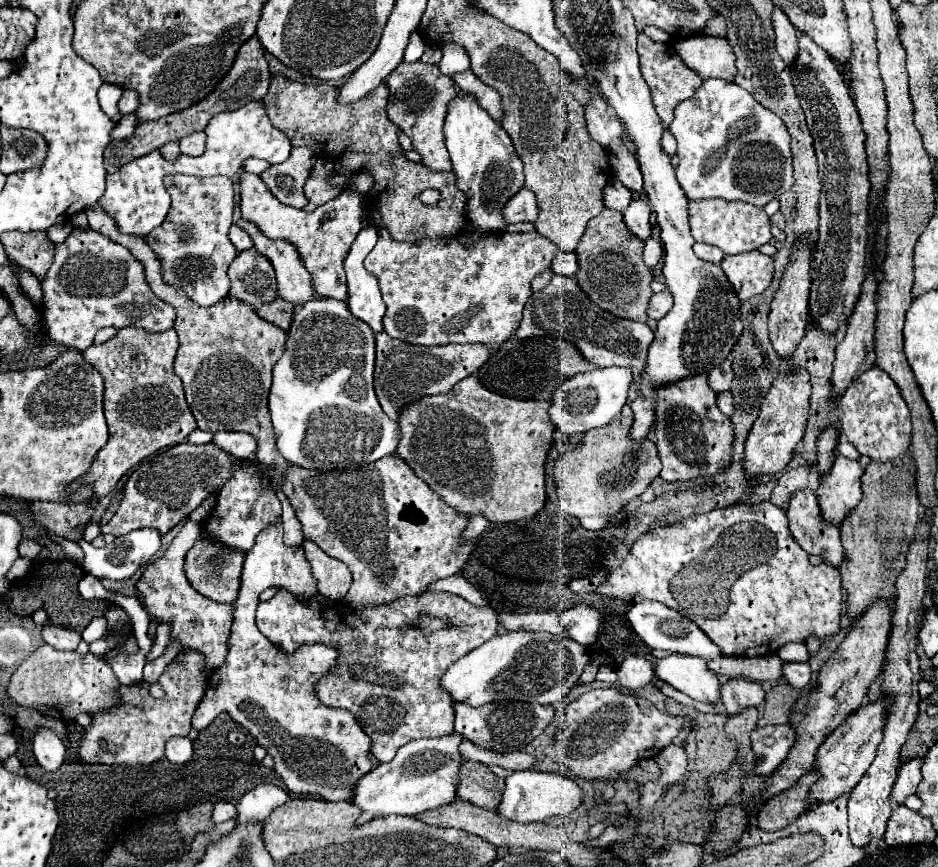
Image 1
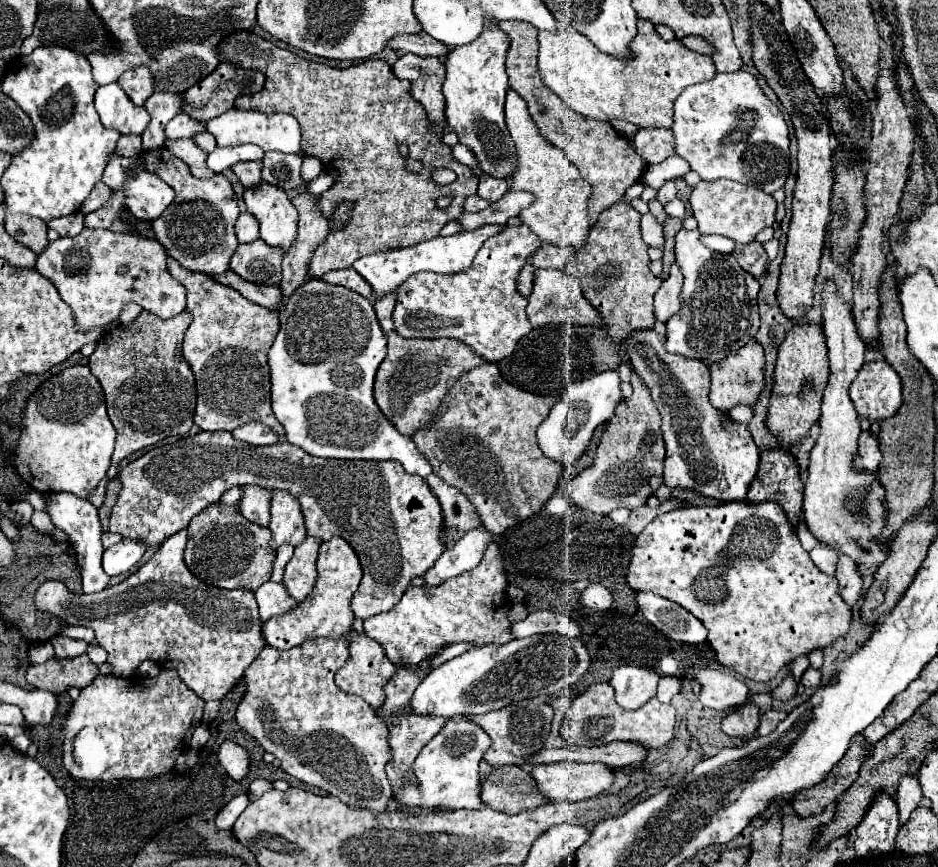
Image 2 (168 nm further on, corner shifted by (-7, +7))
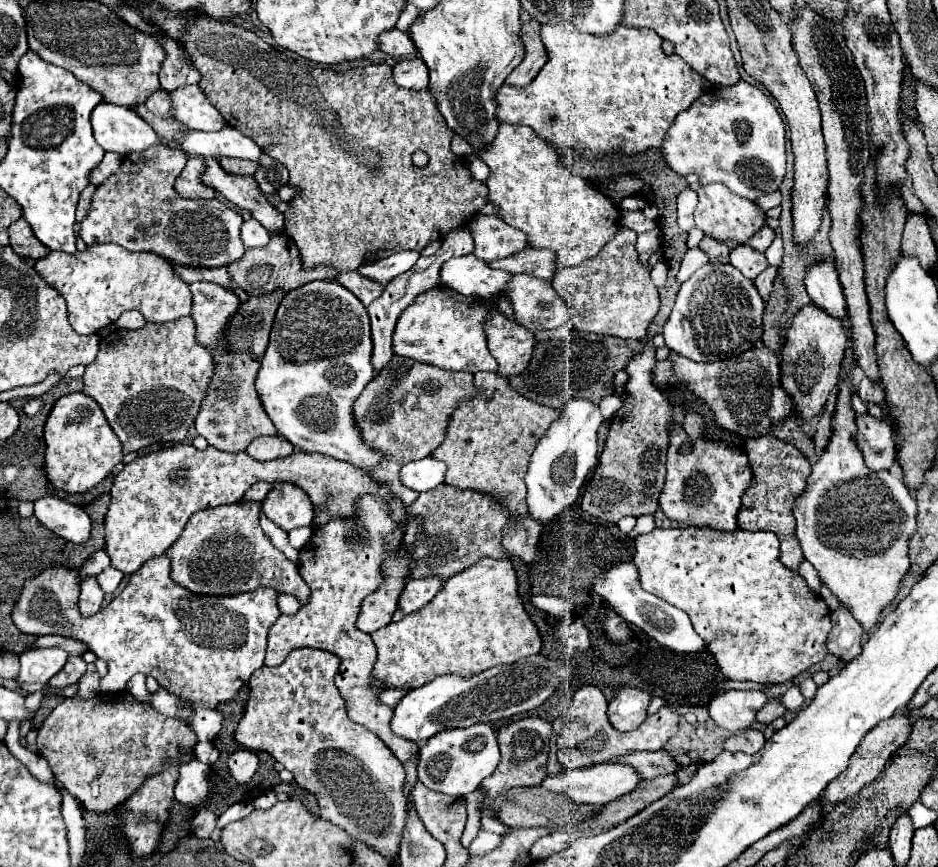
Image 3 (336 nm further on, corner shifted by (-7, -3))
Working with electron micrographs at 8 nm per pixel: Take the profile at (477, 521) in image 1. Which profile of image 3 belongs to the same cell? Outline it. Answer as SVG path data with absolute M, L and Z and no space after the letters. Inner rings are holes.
M441 576L409 580L409 584L405 584L405 590L399 598L399 606L403 608L405 614L411 614L423 608L427 602L431 602L443 586L445 586L445 580Z

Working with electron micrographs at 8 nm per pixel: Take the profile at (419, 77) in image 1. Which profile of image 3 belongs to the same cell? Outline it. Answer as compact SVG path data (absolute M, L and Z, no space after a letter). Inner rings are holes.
M415 56L415 58L407 58L399 64L395 64L393 78L395 78L395 84L401 86L401 88L427 90L429 70L427 70L425 62L419 56Z

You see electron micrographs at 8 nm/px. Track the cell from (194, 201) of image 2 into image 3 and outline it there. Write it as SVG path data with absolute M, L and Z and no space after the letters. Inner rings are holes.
M163 144L125 156L117 174L109 176L101 186L97 186L91 212L81 222L81 238L85 240L85 244L91 246L91 244L115 242L131 252L155 252L173 264L193 266L193 268L219 268L239 260L239 256L245 254L245 246L239 238L239 228L243 224L243 218L235 210L227 208L223 202L219 202L217 198L213 200L181 198L173 184L181 174L185 162L187 156L181 150Z

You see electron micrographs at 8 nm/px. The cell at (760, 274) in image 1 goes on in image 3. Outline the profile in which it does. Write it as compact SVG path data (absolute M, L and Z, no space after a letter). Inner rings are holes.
M737 246L733 252L731 252L731 264L747 278L755 280L769 264L767 264L767 258L763 252L757 252L753 250L751 246Z

